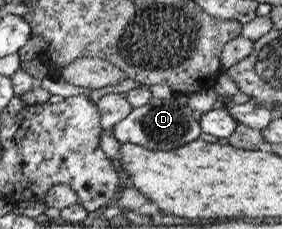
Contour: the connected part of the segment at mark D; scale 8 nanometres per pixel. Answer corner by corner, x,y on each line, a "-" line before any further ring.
151,97
143,106
132,108
130,113
112,128
117,142
139,145
149,150
173,150
195,140
200,133
198,121
193,118
193,111
177,103
173,97

